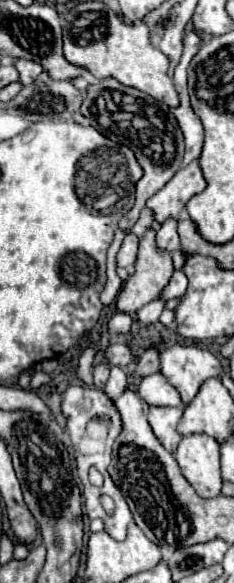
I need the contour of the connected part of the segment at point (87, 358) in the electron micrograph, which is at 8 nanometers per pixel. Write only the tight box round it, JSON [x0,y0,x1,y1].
[77,346,99,386]

